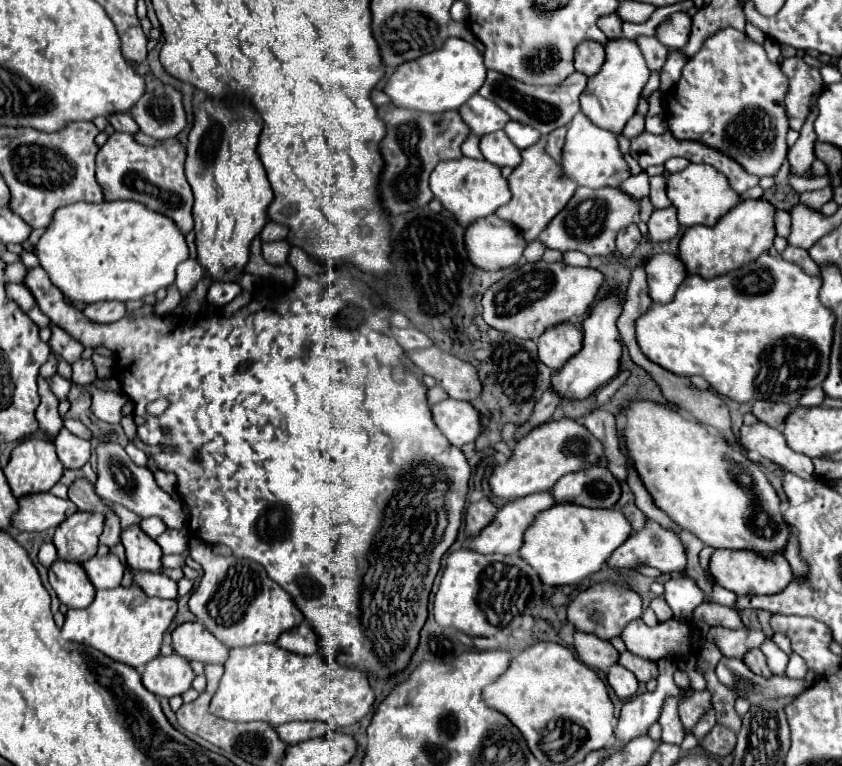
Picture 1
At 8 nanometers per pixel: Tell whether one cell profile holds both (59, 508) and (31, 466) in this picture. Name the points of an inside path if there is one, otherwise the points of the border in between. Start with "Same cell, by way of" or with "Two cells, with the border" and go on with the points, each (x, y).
Two cells, with the border (18, 499), (19, 497), (29, 496), (30, 494), (49, 492)

